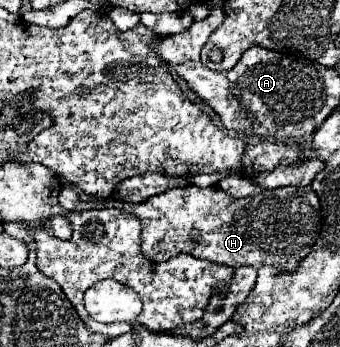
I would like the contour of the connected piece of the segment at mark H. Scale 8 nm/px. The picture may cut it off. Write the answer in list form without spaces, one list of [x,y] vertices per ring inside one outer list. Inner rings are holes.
[[[185,186],[185,188],[173,188],[163,194],[151,196],[139,204],[131,202],[117,202],[117,208],[133,214],[139,218],[143,232],[141,232],[141,252],[145,258],[155,262],[165,262],[181,252],[191,254],[195,258],[211,260],[217,264],[225,264],[231,268],[239,266],[253,266],[261,268],[265,264],[275,266],[279,270],[295,270],[299,260],[309,254],[313,244],[319,238],[319,224],[321,224],[321,208],[317,194],[309,188],[273,188],[263,190],[259,194],[247,196],[247,198],[231,198],[225,190],[219,186],[199,188],[199,186]]]

